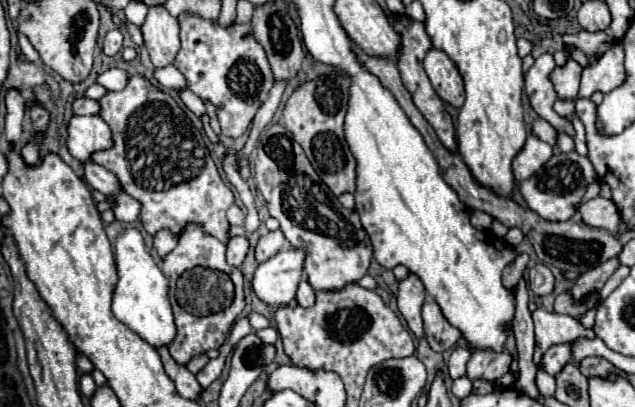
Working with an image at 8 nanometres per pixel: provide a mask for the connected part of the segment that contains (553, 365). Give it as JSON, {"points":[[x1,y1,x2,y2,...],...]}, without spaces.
{"points":[[563,343,563,345,553,345,547,349,547,353,543,355,543,369,551,375,561,373,561,369,573,361,573,343]]}

